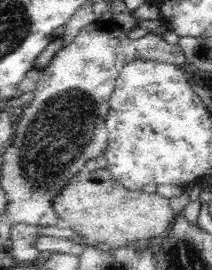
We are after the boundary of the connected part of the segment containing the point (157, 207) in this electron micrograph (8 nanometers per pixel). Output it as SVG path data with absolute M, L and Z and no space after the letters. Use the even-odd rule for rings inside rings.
M106 168L79 170L57 195L53 196L54 214L61 223L71 227L75 235L88 239L89 245L106 243L122 246L126 241L151 238L160 240L177 214L169 206L169 198L159 193L130 190L117 181Z

